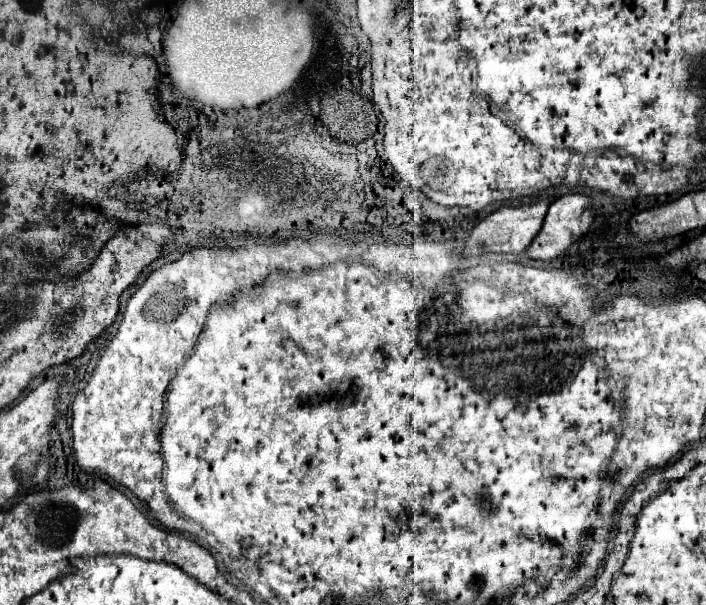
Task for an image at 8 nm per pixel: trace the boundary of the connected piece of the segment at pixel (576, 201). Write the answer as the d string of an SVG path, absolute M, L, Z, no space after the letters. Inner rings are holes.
M564 194L564 196L560 196L558 200L554 200L550 204L544 226L538 232L538 236L534 238L534 242L530 244L530 248L526 250L526 254L534 260L552 260L552 258L562 256L568 250L568 246L588 230L592 220L594 220L594 210L590 206L588 196L584 196L584 194Z

